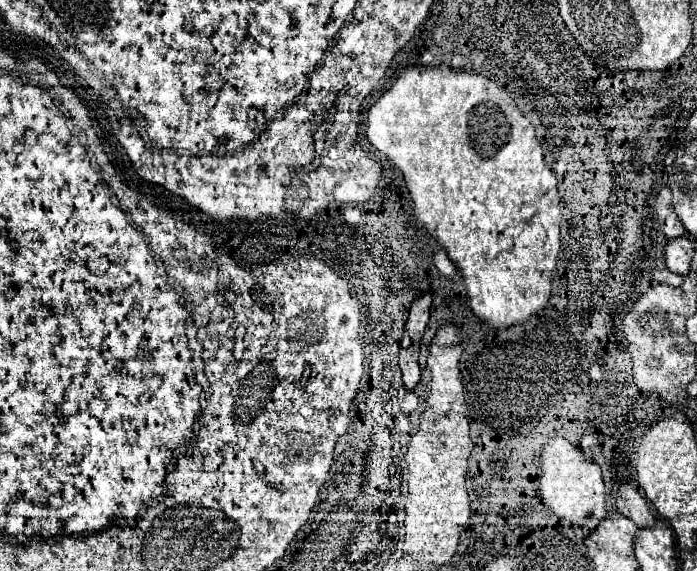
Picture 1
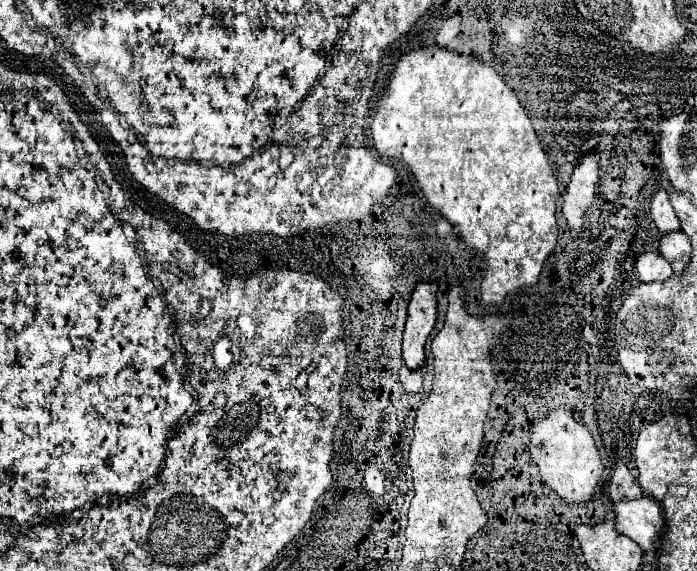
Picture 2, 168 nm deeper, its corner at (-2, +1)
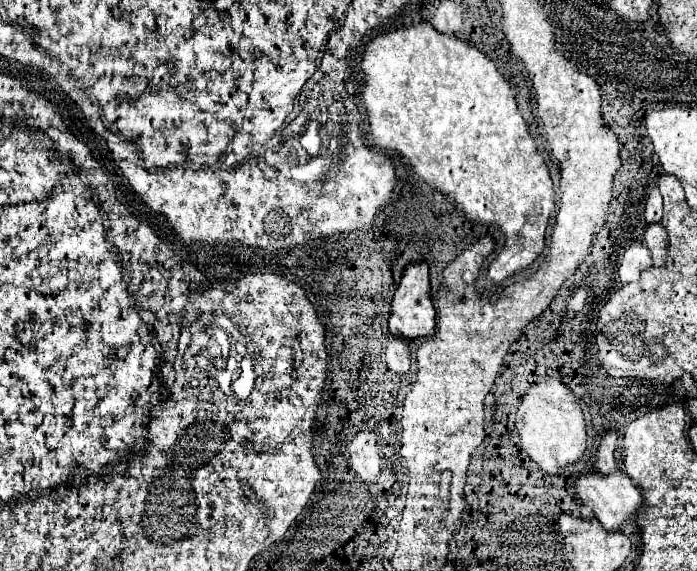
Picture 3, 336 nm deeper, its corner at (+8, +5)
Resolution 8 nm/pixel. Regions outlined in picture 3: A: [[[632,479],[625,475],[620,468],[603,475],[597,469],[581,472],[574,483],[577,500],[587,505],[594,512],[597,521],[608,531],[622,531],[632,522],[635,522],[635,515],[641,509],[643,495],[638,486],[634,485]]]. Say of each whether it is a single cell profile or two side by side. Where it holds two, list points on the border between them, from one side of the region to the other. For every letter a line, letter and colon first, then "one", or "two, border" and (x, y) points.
A: one

